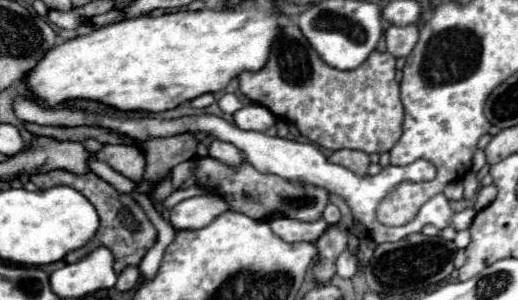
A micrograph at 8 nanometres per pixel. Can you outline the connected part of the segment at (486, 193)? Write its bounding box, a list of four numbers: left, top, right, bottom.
[475,185,497,211]

